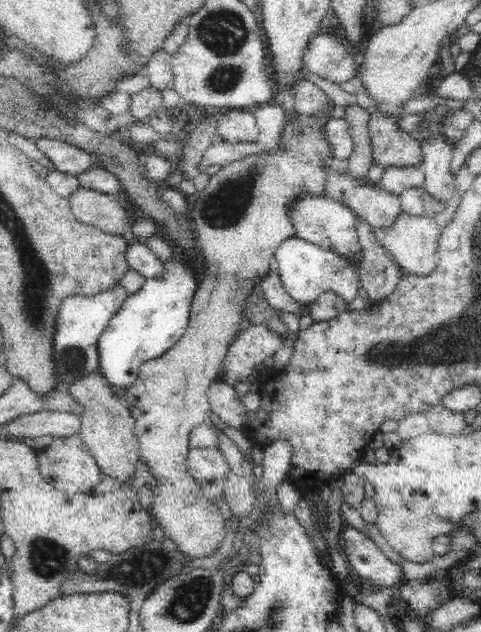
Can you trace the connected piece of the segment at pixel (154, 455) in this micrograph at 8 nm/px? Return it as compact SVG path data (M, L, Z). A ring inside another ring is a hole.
M331 103L330 106L331 110L329 110L327 114L319 112L316 116L310 117L312 129L306 129L305 131L301 131L301 129L299 129L299 123L294 114L293 118L287 122L283 132L281 132L281 137L278 141L278 143L282 145L282 151L274 151L270 155L247 156L247 158L225 164L225 166L221 166L221 170L216 175L211 176L211 180L209 180L207 188L198 192L197 200L193 202L193 215L190 220L194 225L198 244L201 246L201 249L203 249L203 260L207 263L207 267L201 274L199 284L194 292L194 297L192 298L188 325L185 327L183 336L181 336L181 338L171 348L169 348L163 356L160 356L155 360L145 362L145 364L141 364L137 380L135 380L131 388L127 388L127 391L121 392L122 398L125 400L133 418L135 418L135 430L136 437L138 438L141 460L143 460L143 463L147 465L147 469L149 469L149 473L151 473L151 477L157 481L157 484L152 488L152 505L149 508L152 510L154 519L157 519L159 525L162 527L164 536L175 541L175 545L179 547L179 550L183 551L183 553L187 553L187 555L191 558L203 557L216 551L223 538L225 538L225 529L223 528L224 518L219 510L218 504L216 504L216 501L211 502L209 500L205 500L204 492L201 491L201 485L199 485L197 480L189 473L187 460L191 450L190 435L193 428L197 428L197 426L208 420L208 414L211 410L210 402L208 401L208 390L210 384L213 381L218 380L218 372L220 371L223 360L225 360L227 350L232 344L232 338L237 335L237 333L235 333L237 325L243 320L241 309L242 306L245 305L246 294L250 291L253 283L257 283L263 275L267 274L269 266L271 266L271 260L274 259L275 249L285 240L293 238L294 228L292 222L290 222L286 215L286 206L288 205L288 202L291 199L294 199L296 194L303 191L313 195L324 195L325 173L324 170L322 170L322 166L325 163L329 163L324 162L324 160L330 160L330 152L327 148L327 141L324 140L320 133L320 128L327 119L331 118L331 111L333 110L334 105Z

